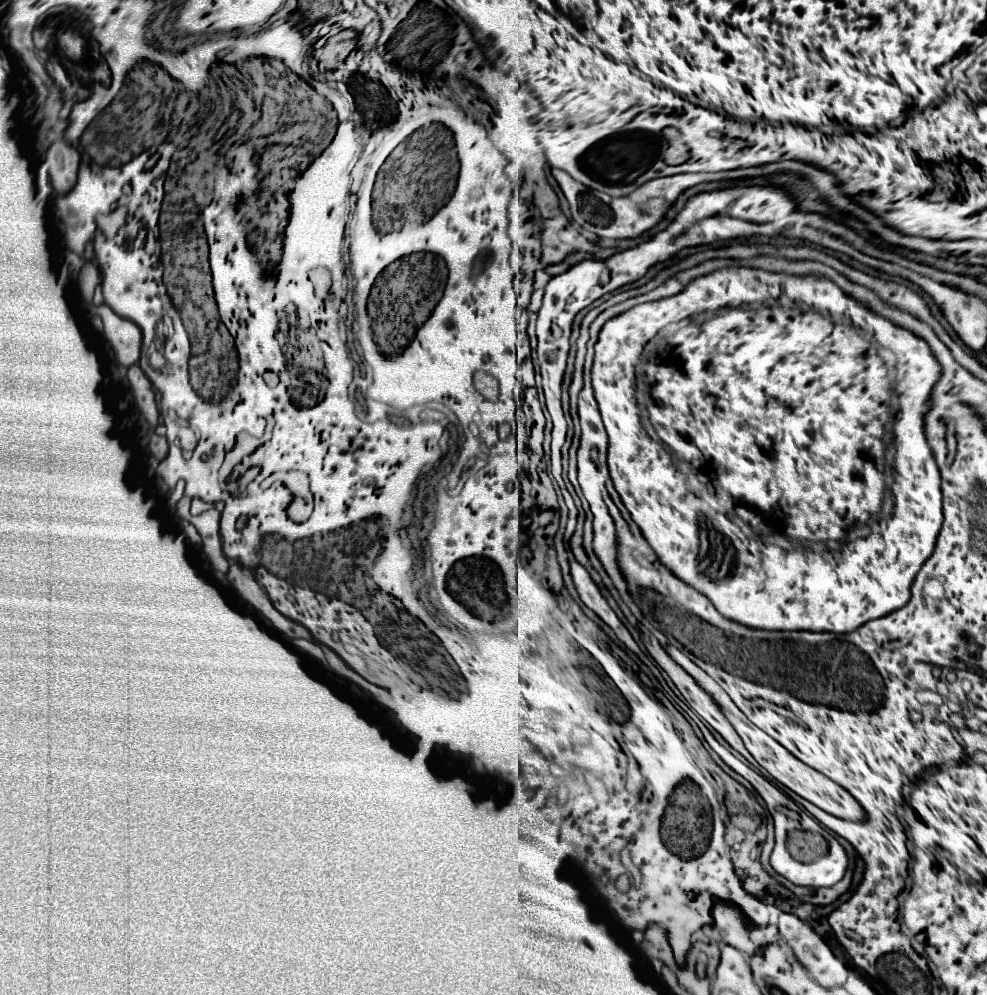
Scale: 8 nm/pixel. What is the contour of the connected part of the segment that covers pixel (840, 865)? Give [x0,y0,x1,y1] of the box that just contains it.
[773,844,847,888]

